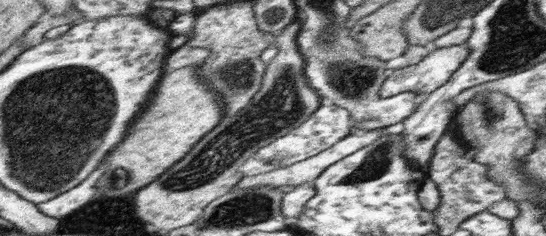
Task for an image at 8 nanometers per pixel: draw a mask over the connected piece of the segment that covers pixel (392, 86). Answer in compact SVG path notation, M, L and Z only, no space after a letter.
M460 44L440 49L432 49L416 64L389 72L376 91L380 98L387 98L412 91L421 98L449 81L451 74L467 59L469 49Z

